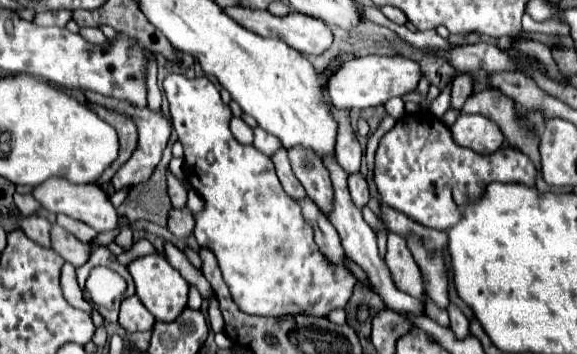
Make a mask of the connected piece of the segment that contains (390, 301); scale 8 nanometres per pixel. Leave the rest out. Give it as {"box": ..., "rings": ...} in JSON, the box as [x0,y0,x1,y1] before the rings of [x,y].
{"box":[327,161,425,315],"rings":[[[337,161],[335,165],[327,165],[329,173],[331,173],[331,181],[333,181],[333,189],[335,189],[335,213],[331,213],[329,221],[331,225],[337,229],[339,237],[341,237],[341,245],[345,249],[345,255],[349,259],[353,259],[357,265],[361,265],[365,269],[365,273],[369,275],[373,287],[379,291],[379,295],[383,297],[383,303],[395,311],[395,313],[413,313],[413,315],[419,315],[419,313],[425,313],[425,307],[423,303],[419,303],[419,299],[399,291],[395,287],[395,283],[391,281],[391,275],[389,275],[389,269],[385,267],[383,259],[379,257],[377,253],[377,235],[371,231],[371,227],[363,221],[363,215],[359,213],[359,209],[355,209],[355,205],[351,205],[351,197],[347,193],[347,173],[343,173],[343,169],[339,169]]]}

